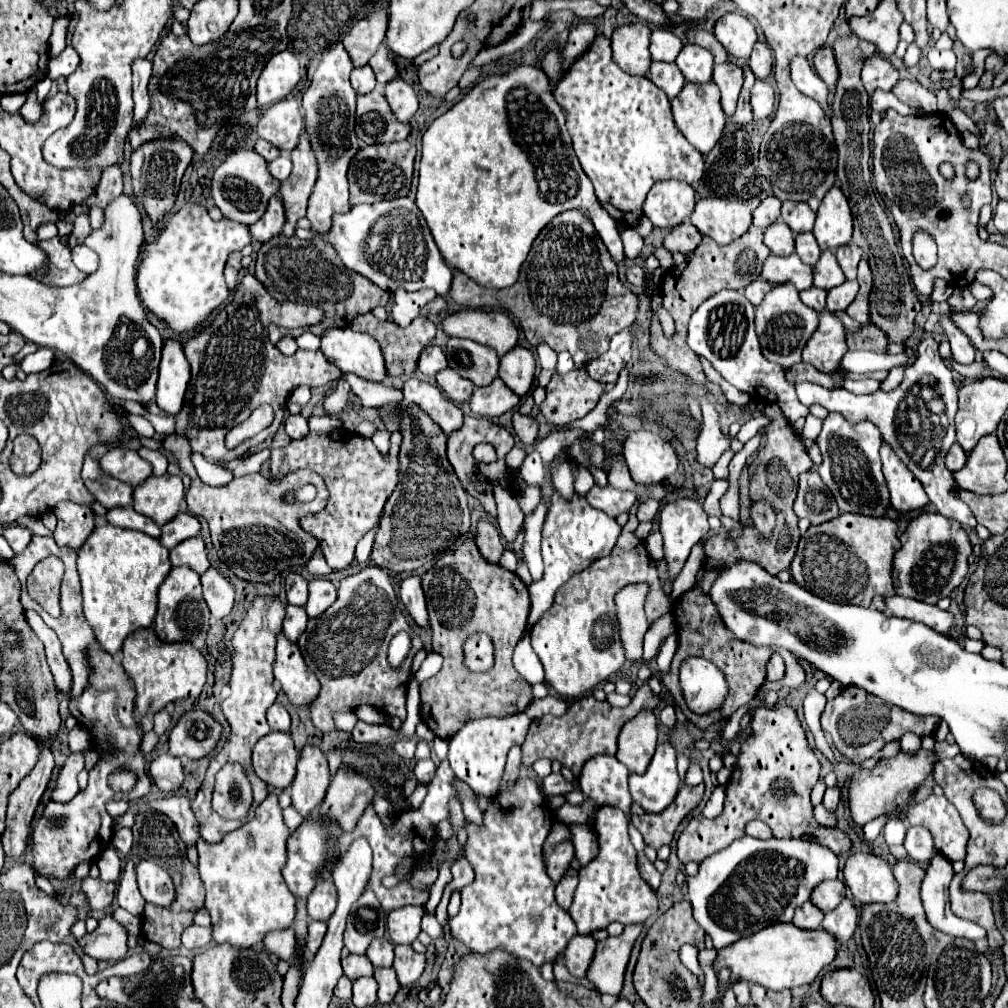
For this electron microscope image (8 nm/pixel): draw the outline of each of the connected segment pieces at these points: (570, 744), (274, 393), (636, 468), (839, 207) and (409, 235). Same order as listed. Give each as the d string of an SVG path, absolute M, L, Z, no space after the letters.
M647 683L636 690L636 694L632 696L632 702L626 708L614 708L608 702L598 702L590 694L584 698L578 698L576 702L572 702L570 710L564 716L560 718L544 716L532 722L528 738L522 744L522 766L530 768L538 758L550 758L550 760L562 762L562 766L570 768L572 774L578 778L588 758L598 754L616 754L616 738L626 720L630 720L644 706L654 710L658 702L660 702L658 696L652 696Z
M246 274L242 278L236 294L216 320L184 344L184 354L192 366L192 378L184 406L180 414L176 414L176 432L190 440L192 452L202 454L208 462L226 464L240 456L242 450L228 450L224 446L224 436L232 426L244 422L254 408L260 404L270 404L274 408L274 422L270 430L266 430L268 438L278 430L294 386L306 384L318 388L338 380L340 370L332 366L320 350L298 350L294 356L284 356L268 340L270 322L284 328L300 328L320 320L320 308L296 302L278 304L254 276Z
M650 430L630 432L624 440L624 452L636 484L656 486L678 468L676 450L666 440L654 440Z
M832 186L826 196L822 198L822 204L816 212L816 224L814 224L814 236L818 240L820 250L836 250L840 246L846 246L852 238L852 212L848 206L846 196L842 194L840 186Z
M410 198L360 204L352 206L348 214L336 214L326 240L338 250L346 268L356 270L388 292L394 292L398 288L404 288L408 292L432 288L436 294L446 296L450 290L452 270L438 254L424 216L420 214L416 202Z

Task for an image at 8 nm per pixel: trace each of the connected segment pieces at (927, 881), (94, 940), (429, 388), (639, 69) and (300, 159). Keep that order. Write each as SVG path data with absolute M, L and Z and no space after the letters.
M936 854L930 860L930 866L926 868L926 878L922 882L922 902L928 916L928 922L950 936L960 936L968 940L980 940L986 938L984 930L970 920L958 918L950 910L948 900L948 884L954 876L952 862L944 858L942 854Z
M108 912L100 918L98 928L78 942L88 956L102 962L116 962L128 954L126 940L128 932L124 930L124 926L120 926L120 922L112 918L112 912Z
M410 378L404 382L402 394L404 394L406 402L416 402L418 406L422 406L422 410L428 412L432 416L432 420L436 424L440 424L440 428L446 434L460 430L462 420L464 420L460 408L454 402L450 402L448 398L444 398L444 394L436 386L422 382L418 378Z
M642 22L626 24L614 30L612 34L612 58L614 62L632 76L646 76L652 64L648 46L650 46L650 28Z
M306 132L300 136L300 144L292 150L292 164L292 174L280 186L280 198L286 208L286 236L292 236L298 218L306 216L308 198L318 178L316 156L312 154L312 144L308 142Z

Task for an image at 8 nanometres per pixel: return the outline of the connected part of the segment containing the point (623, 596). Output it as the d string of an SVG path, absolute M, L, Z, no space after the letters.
M634 584L634 586L626 586L624 590L620 590L616 594L618 622L622 628L620 636L622 636L628 660L642 658L644 634L648 630L648 622L646 622L646 614L644 614L646 592L648 592L646 584Z

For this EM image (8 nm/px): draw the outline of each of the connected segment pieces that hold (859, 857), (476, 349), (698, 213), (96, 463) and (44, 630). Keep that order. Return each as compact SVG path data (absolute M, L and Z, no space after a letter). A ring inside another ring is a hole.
M852 854L844 868L844 882L850 888L854 900L858 904L872 904L872 902L894 902L898 894L898 882L892 876L892 870L886 860L874 854Z
M450 338L446 344L448 366L456 370L462 378L472 380L476 386L488 386L498 374L498 354L496 350L482 346L472 340Z
M702 198L694 206L690 222L700 230L700 234L710 236L716 244L730 244L750 228L752 214L744 202Z
M98 444L90 448L84 460L82 468L82 480L86 488L94 494L94 498L104 506L104 508L116 508L116 506L128 506L132 504L132 486L112 478L110 474L104 474L100 470L100 458L108 452L104 444Z
M26 610L26 618L28 618L32 630L38 634L38 638L46 646L48 666L50 666L50 672L54 676L56 688L64 694L70 694L70 690L72 690L72 672L70 672L70 666L68 666L68 662L62 654L62 646L60 646L60 640L56 636L56 632L52 628L48 628L44 624L44 620L34 610Z

